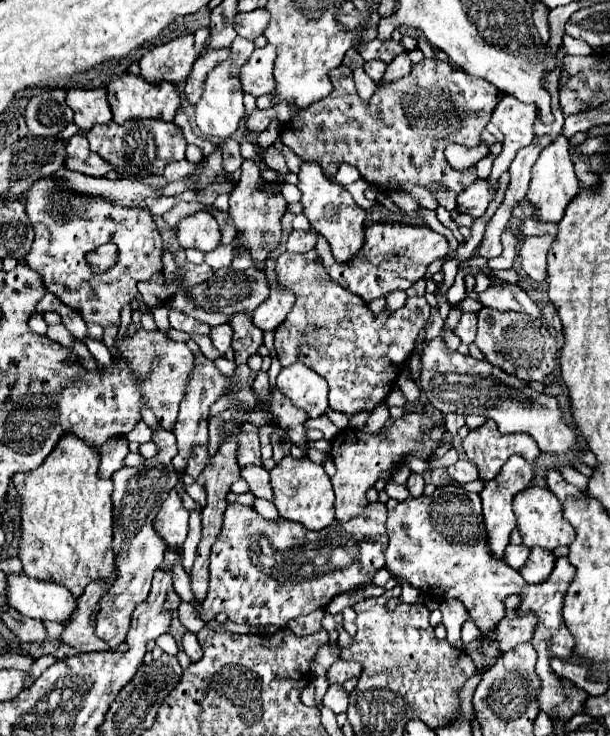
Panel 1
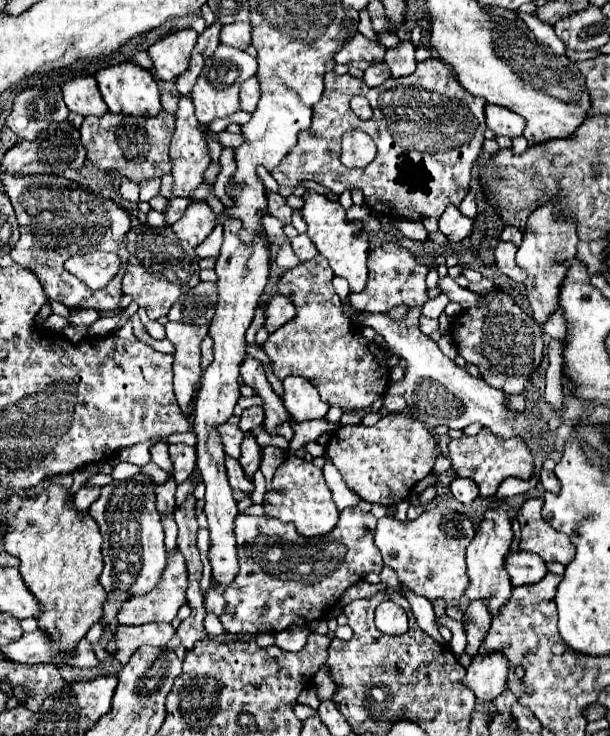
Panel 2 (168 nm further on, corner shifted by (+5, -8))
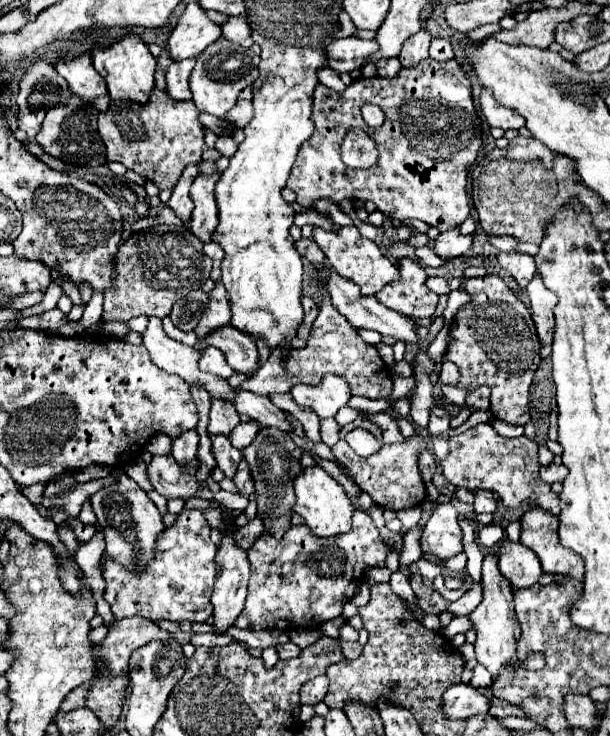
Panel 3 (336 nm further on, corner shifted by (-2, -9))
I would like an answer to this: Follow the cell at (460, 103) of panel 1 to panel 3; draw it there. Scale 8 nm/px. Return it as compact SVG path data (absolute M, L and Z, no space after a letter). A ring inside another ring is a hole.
M426 58L426 62L420 62L414 68L402 68L402 72L392 78L358 78L352 80L344 92L334 92L322 84L316 86L314 92L314 110L312 110L312 122L316 126L312 138L300 146L298 158L290 170L286 186L296 194L296 202L302 208L312 208L312 202L316 198L330 198L332 202L340 202L344 198L350 200L372 200L380 212L384 212L388 218L394 220L424 220L426 224L438 228L440 232L462 224L468 214L468 170L474 164L484 132L482 132L482 120L474 108L472 102L472 86L462 70L462 66L456 60L436 62L432 58ZM366 102L374 102L382 108L386 114L386 120L380 128L368 128L362 120L360 106ZM348 128L360 128L366 134L372 136L372 140L378 146L380 158L374 168L368 170L352 170L344 166L340 160L340 144L344 140L344 134Z

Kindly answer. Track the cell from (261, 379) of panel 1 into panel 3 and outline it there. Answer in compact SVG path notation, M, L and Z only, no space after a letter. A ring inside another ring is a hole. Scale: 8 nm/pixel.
M256 420L240 422L240 426L230 434L230 442L232 442L232 446L236 446L236 448L240 448L240 450L246 448L246 446L256 438L258 430L260 430L260 424L258 424Z

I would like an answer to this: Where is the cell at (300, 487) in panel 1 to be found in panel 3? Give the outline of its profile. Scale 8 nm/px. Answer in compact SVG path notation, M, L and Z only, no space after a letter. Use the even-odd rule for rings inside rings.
M320 466L304 468L302 474L298 474L294 478L294 492L296 492L294 512L298 512L304 518L304 524L308 524L314 536L326 538L326 536L344 534L350 530L350 518L352 518L354 508L344 488L330 474L326 474Z

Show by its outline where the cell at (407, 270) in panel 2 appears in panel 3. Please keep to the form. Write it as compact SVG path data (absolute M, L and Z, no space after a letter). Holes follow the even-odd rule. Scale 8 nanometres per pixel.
M402 258L398 270L400 278L384 286L384 290L380 290L376 298L384 306L410 318L432 316L438 304L438 294L428 290L428 274L424 272L424 268L412 258Z

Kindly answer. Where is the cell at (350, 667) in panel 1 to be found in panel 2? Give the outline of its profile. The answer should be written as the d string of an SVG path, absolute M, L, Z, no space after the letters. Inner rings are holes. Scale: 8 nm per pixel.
M307 687L307 689L303 689L303 693L299 695L297 703L301 703L301 705L309 705L309 707L317 709L317 707L319 707L319 699L317 699L317 687Z

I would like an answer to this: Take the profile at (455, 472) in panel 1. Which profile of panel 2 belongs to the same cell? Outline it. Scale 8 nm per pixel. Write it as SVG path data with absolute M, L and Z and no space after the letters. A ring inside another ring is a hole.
M455 477L455 479L451 481L451 487L449 487L449 489L451 489L451 495L453 495L457 501L465 503L465 505L473 503L473 501L479 497L477 485L475 485L473 481L469 481L469 479Z

